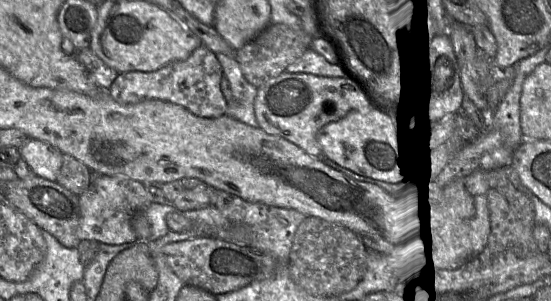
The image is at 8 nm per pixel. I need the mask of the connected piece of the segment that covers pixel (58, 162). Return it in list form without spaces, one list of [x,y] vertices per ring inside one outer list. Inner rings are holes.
[[[29,139],[18,149],[35,175],[49,181],[57,180],[64,156],[59,149],[47,142],[34,139]]]

